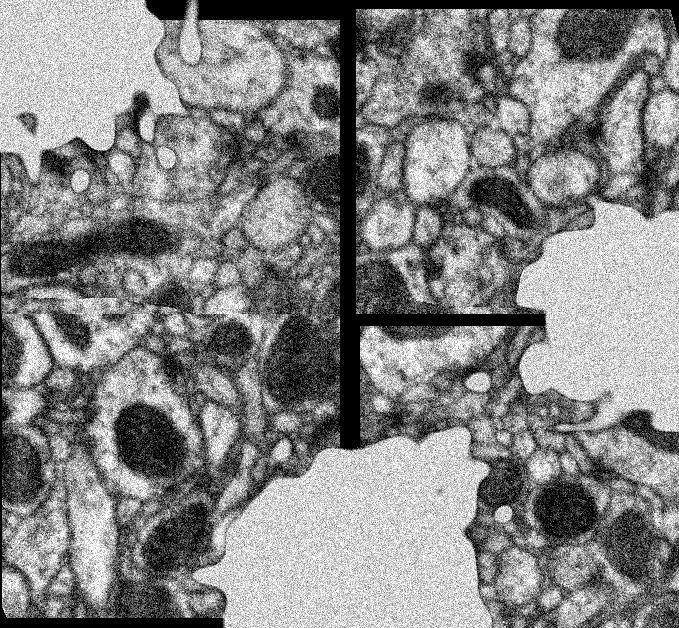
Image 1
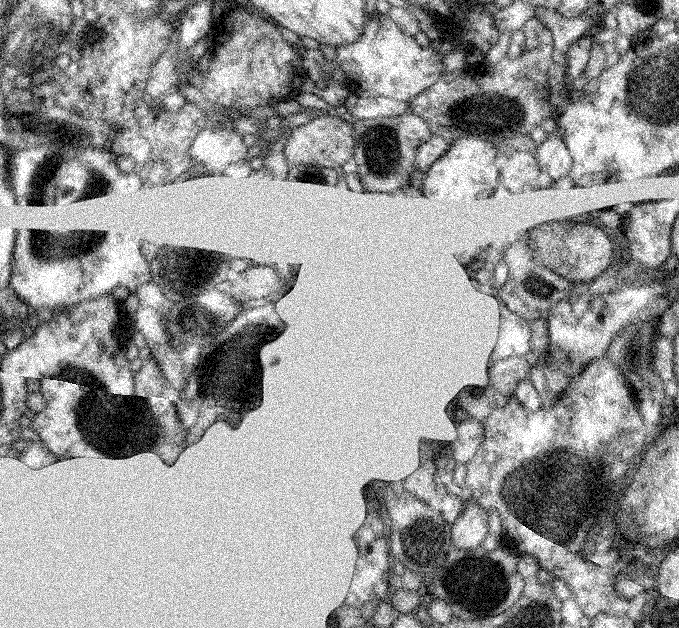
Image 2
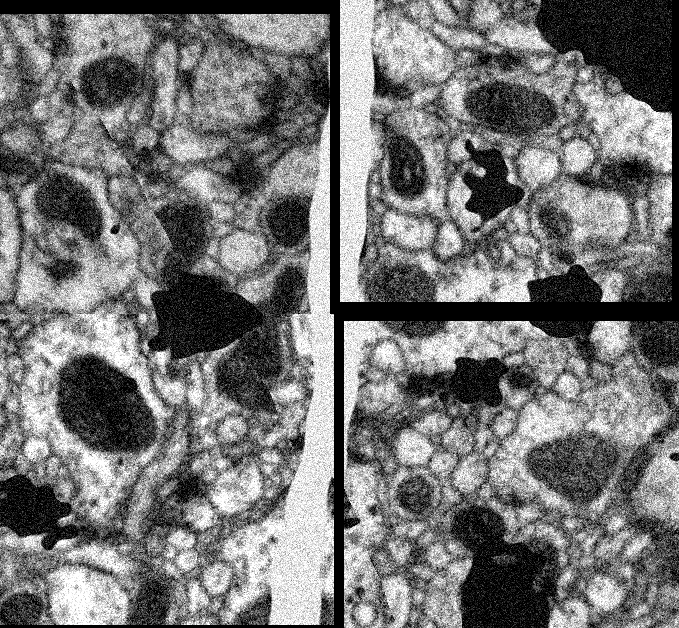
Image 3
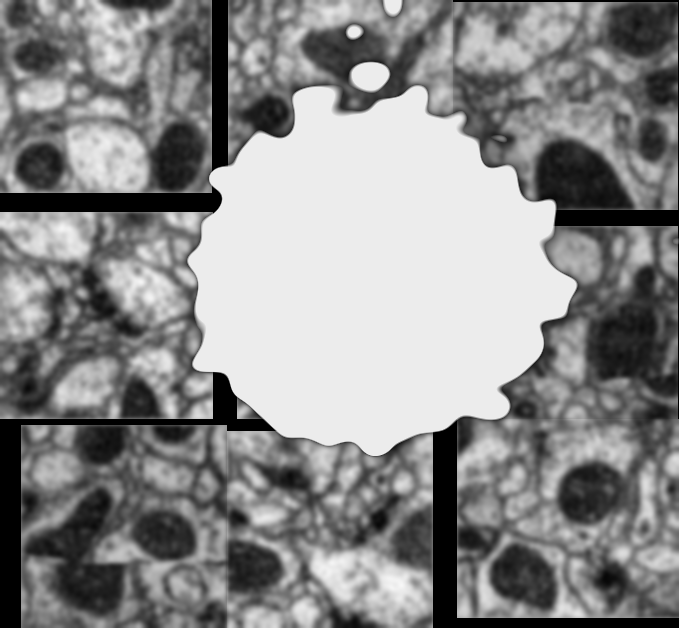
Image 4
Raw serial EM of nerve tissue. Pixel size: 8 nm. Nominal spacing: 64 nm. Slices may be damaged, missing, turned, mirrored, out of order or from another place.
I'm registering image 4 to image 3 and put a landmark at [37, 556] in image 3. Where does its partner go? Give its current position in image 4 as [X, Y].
[56, 110]

